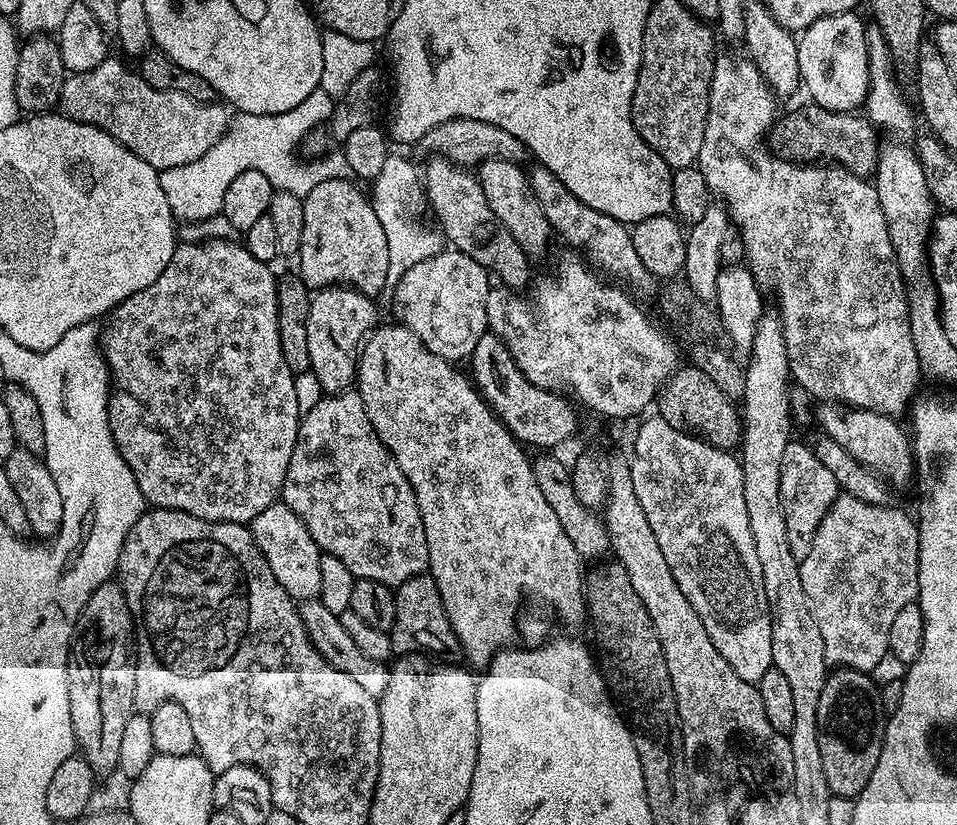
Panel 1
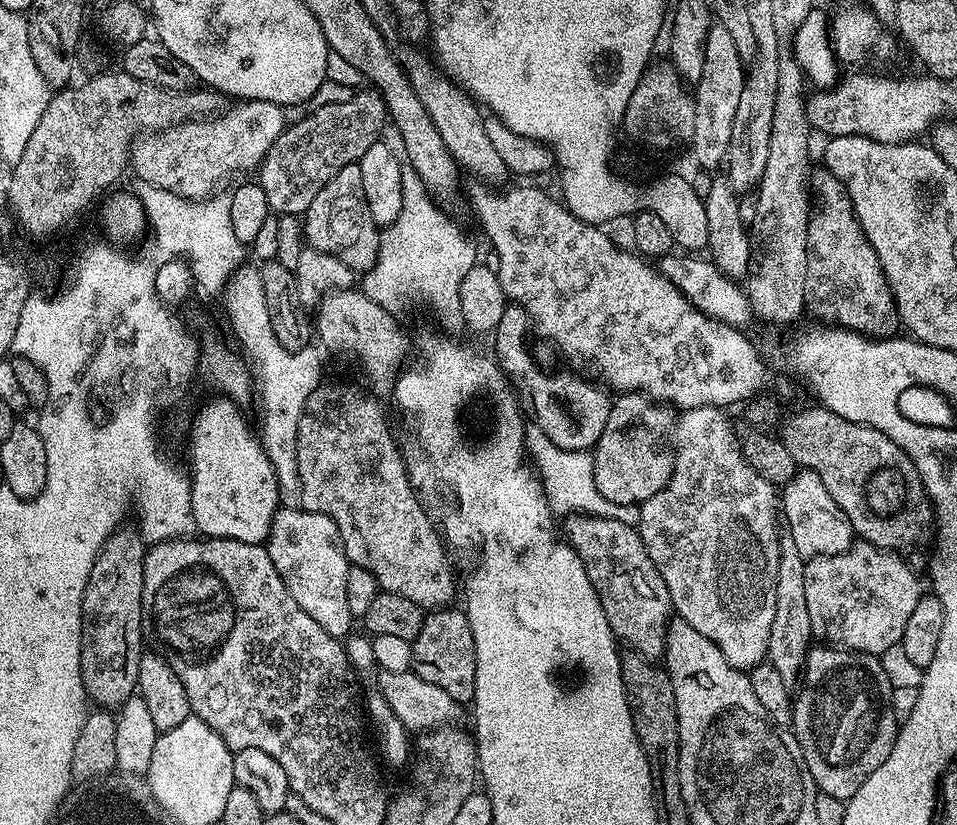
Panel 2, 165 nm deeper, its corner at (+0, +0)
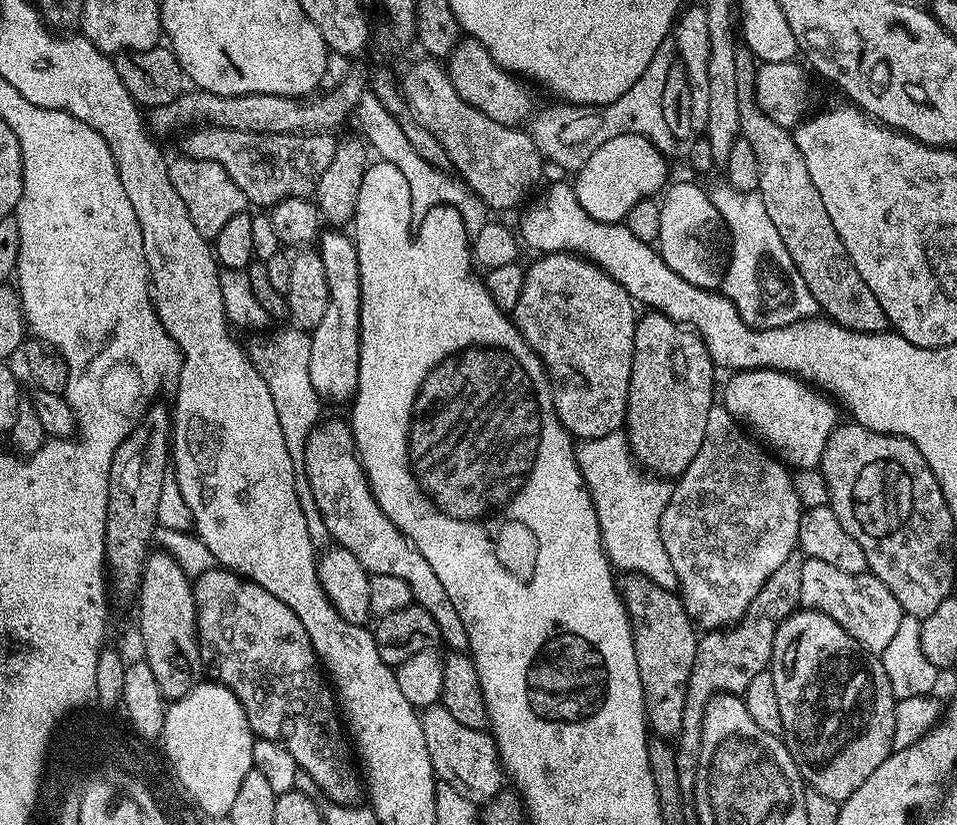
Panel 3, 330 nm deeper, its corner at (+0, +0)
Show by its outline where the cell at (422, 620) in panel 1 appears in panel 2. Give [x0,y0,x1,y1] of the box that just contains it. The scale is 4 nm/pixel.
[412,607,478,705]

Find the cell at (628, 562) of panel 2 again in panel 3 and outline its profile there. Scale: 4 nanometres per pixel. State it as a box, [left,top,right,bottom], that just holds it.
[618,572,698,741]

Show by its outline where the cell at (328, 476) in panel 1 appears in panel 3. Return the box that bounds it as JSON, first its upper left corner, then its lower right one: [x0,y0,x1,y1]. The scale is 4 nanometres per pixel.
[304,419,468,652]

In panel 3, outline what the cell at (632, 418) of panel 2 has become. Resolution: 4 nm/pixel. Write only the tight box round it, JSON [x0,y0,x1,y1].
[626,310,717,478]

